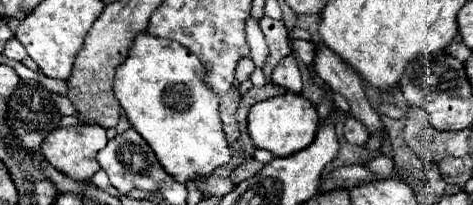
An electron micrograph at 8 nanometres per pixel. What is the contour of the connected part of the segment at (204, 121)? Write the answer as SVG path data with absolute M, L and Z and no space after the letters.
M140 33L130 45L130 53L122 65L118 65L114 75L114 95L120 101L128 121L132 127L148 141L154 149L160 165L176 179L176 181L190 181L196 175L210 175L216 167L226 165L230 161L230 149L226 135L222 131L222 121L218 115L218 97L212 93L200 79L202 63L194 53L190 53L180 43L158 39L148 33Z

